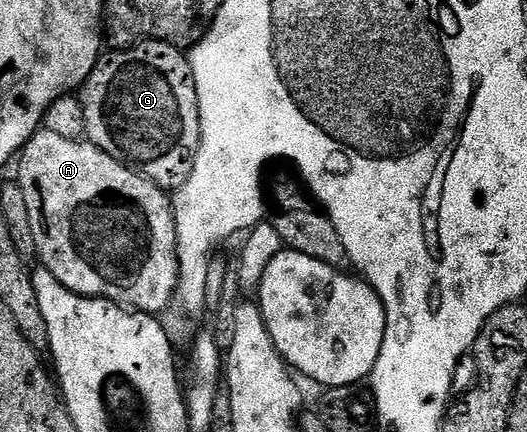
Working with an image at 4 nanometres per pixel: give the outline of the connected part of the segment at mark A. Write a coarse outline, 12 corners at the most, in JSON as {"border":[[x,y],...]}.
{"border":[[40,129],[17,158],[42,269],[162,315],[168,191]]}

